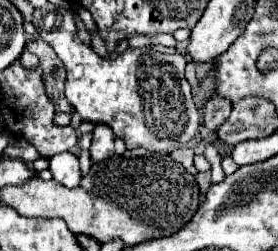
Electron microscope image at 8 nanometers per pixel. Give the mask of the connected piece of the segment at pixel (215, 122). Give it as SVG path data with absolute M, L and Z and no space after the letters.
M213 95L213 99L203 109L203 125L207 129L211 129L211 133L215 133L227 121L229 113L231 113L231 103L227 103L225 99L219 99L217 95Z

